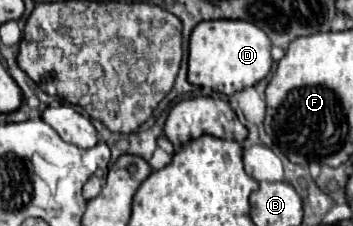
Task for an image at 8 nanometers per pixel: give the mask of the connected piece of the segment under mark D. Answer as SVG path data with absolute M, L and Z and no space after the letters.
M208 20L200 22L188 44L188 82L208 86L216 92L232 96L246 86L258 84L272 68L270 38L252 22L244 20Z

